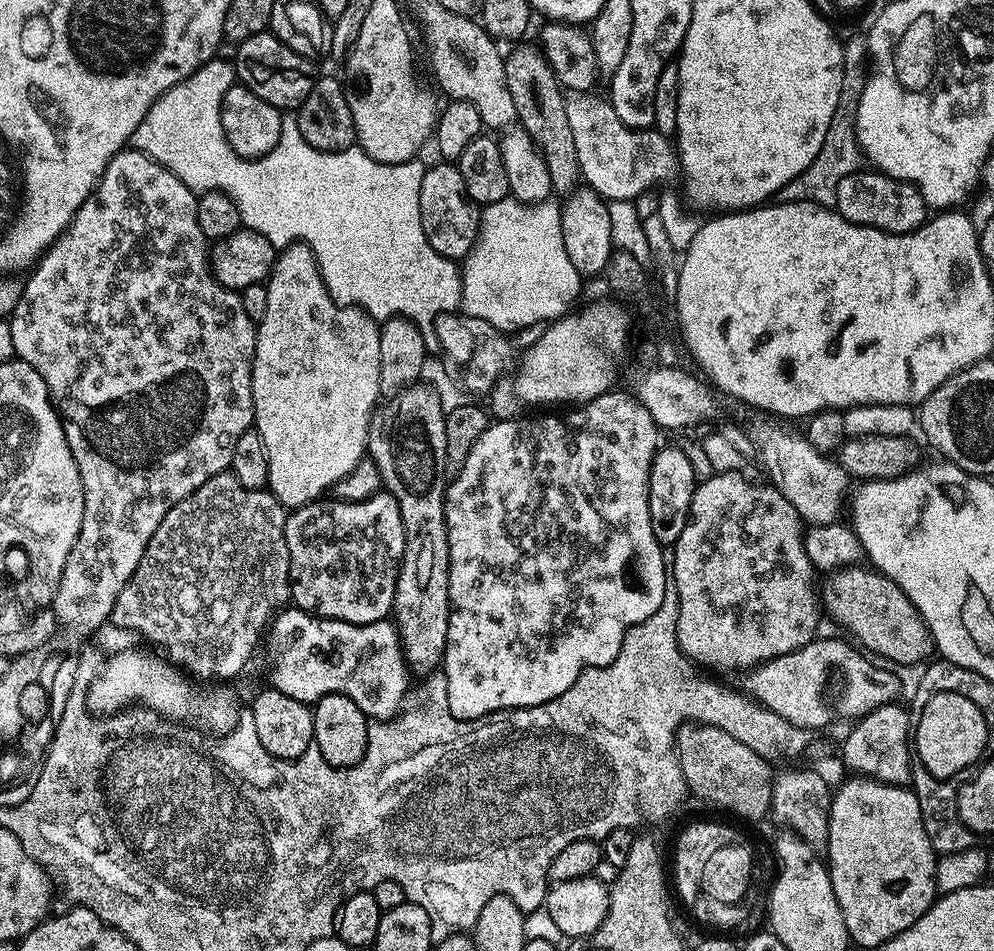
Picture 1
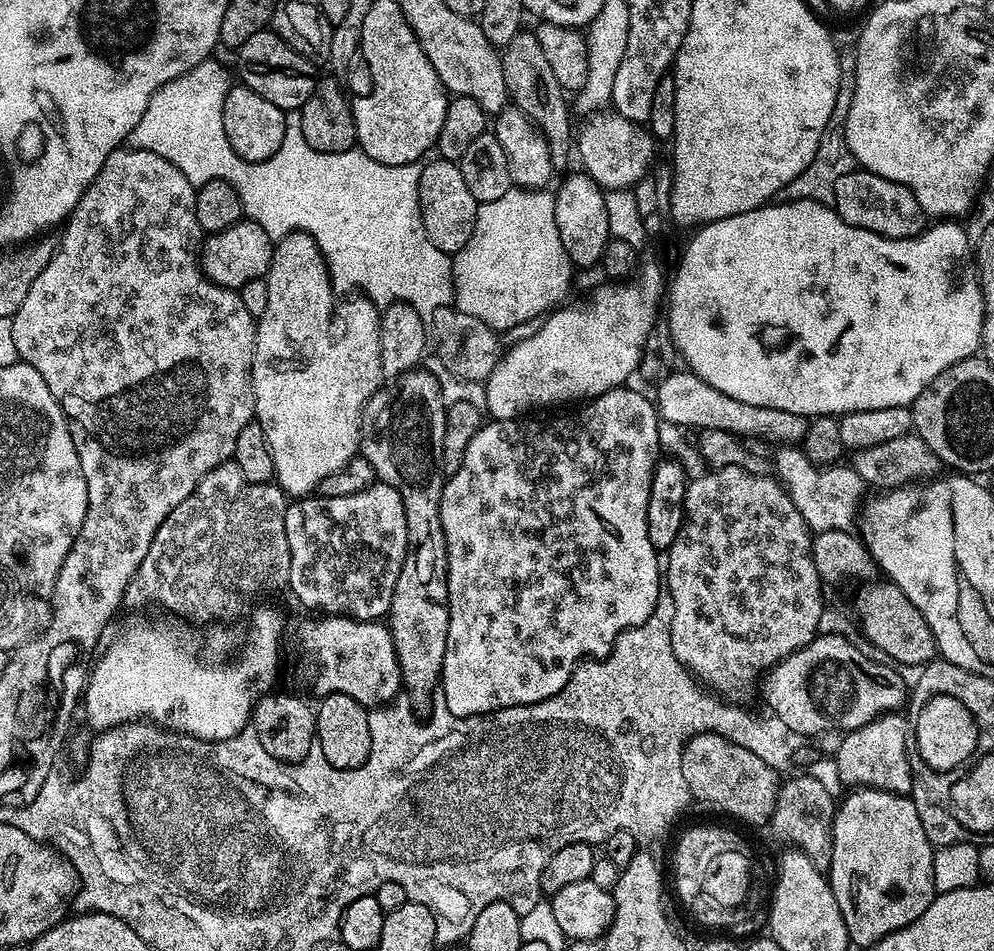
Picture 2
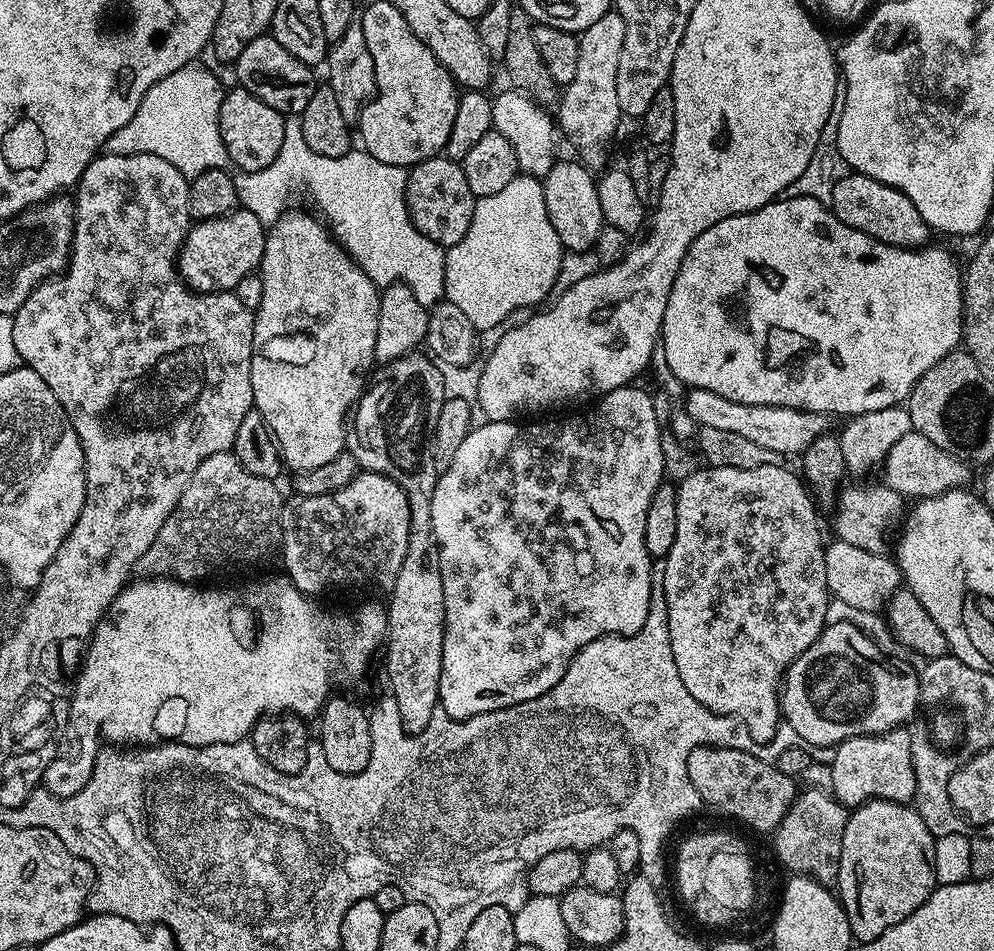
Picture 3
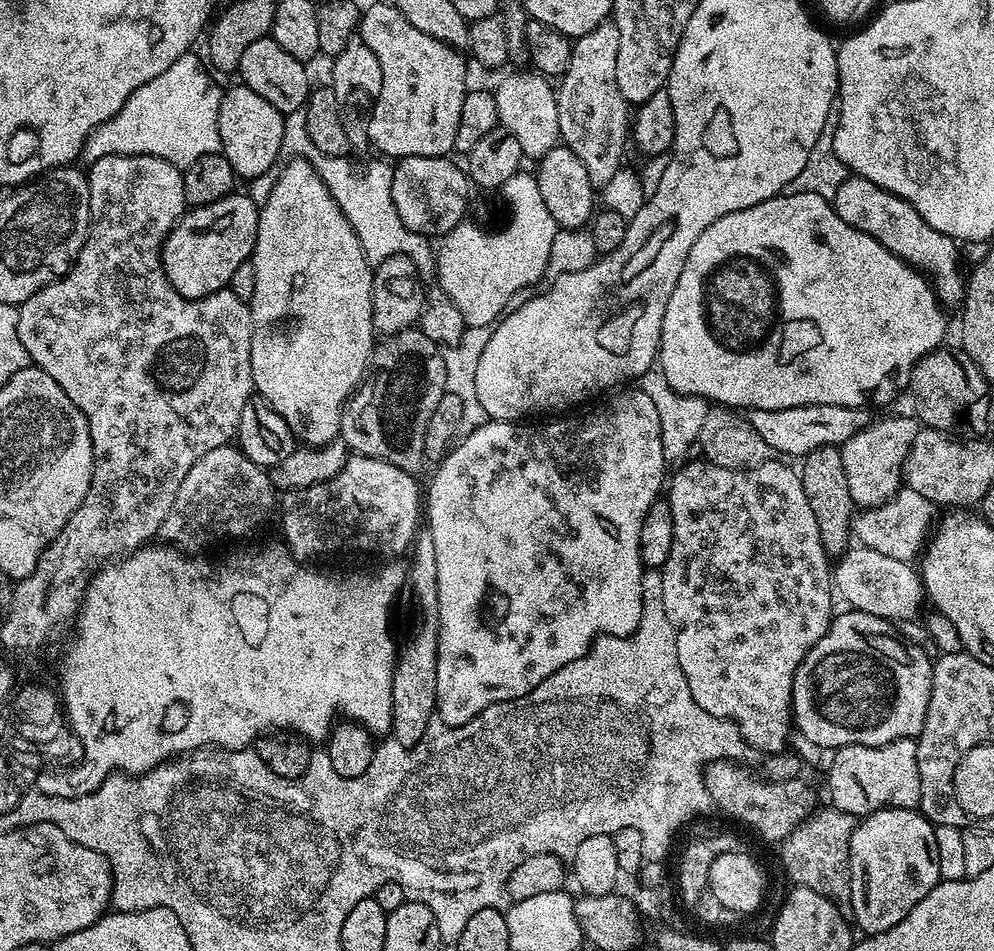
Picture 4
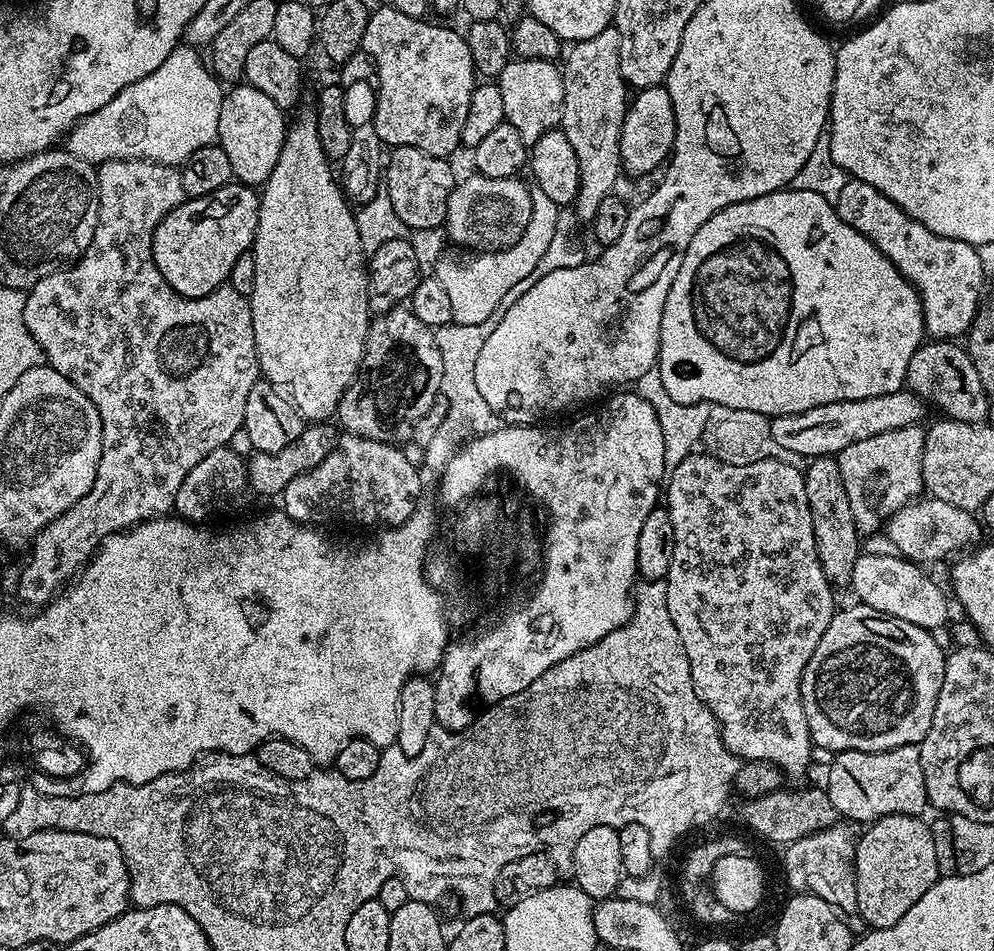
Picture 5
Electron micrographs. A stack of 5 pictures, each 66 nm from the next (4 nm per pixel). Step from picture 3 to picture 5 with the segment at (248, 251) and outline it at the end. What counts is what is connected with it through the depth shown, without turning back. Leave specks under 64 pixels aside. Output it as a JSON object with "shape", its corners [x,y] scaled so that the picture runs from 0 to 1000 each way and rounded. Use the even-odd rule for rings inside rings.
{"shape":[[[240,191],[223,196],[206,206],[186,209],[184,215],[168,220],[156,232],[151,244],[151,271],[178,309],[192,315],[203,313],[229,299],[235,275],[253,262],[258,251],[261,224],[259,199]]]}

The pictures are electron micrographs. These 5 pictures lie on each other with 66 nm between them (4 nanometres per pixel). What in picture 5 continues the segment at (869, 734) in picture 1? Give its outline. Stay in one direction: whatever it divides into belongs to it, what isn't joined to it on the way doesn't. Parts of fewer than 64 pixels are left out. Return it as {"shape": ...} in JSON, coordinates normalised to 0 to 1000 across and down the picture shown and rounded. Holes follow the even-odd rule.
{"shape":[[[921,782],[890,791],[842,791],[836,798],[831,832],[841,854],[850,863],[876,864],[889,858],[926,858],[929,850],[935,849],[926,788]]]}

